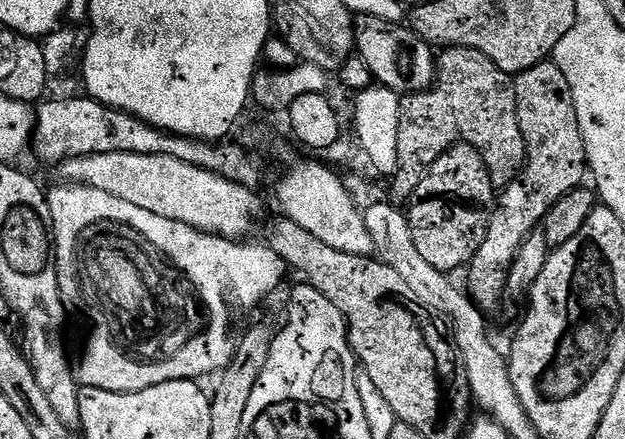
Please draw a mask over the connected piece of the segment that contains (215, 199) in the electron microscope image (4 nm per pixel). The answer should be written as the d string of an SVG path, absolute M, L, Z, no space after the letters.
M112 152L100 156L73 158L61 163L60 170L67 183L100 188L100 192L120 196L120 200L128 200L128 204L136 204L136 208L152 212L152 216L164 216L164 220L188 224L205 234L214 234L217 238L245 239L247 237L245 234L257 224L258 217L262 214L262 202L257 198L259 195L255 191L230 180L224 180L224 176L216 176L204 168L184 164L184 160L172 160L172 156L136 156Z

